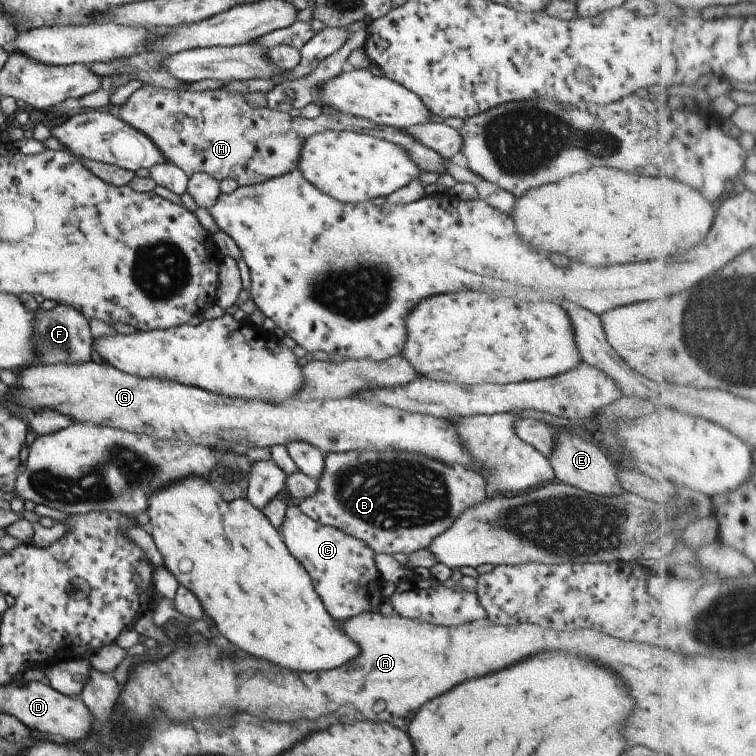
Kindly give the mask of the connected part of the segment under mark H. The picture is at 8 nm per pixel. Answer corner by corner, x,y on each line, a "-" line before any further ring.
143,83
129,94
118,110
118,117
144,134
164,160
179,168
187,178
192,174
205,173
217,182
232,178
241,186
284,175
296,168
303,140
321,131
365,133
404,149
420,172
445,172
444,157
405,131
400,131
400,128
378,125
351,115
323,114
314,119
304,119
289,116
287,111
251,108
241,95
228,93
225,89
176,90

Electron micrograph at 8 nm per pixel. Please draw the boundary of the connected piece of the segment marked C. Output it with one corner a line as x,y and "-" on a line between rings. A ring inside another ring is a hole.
298,506
286,508
279,533
289,554
305,568
313,590
333,620
345,620
362,612
375,612
383,600
383,580
375,568
375,552
366,542
346,535
338,528
320,525
305,516

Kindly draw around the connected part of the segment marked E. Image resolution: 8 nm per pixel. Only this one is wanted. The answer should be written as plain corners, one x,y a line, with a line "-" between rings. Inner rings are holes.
561,433
556,436
556,443
553,443
548,459
554,478
561,483
570,484
595,496
612,497
623,492
616,478
617,467
594,439
587,440
573,433

